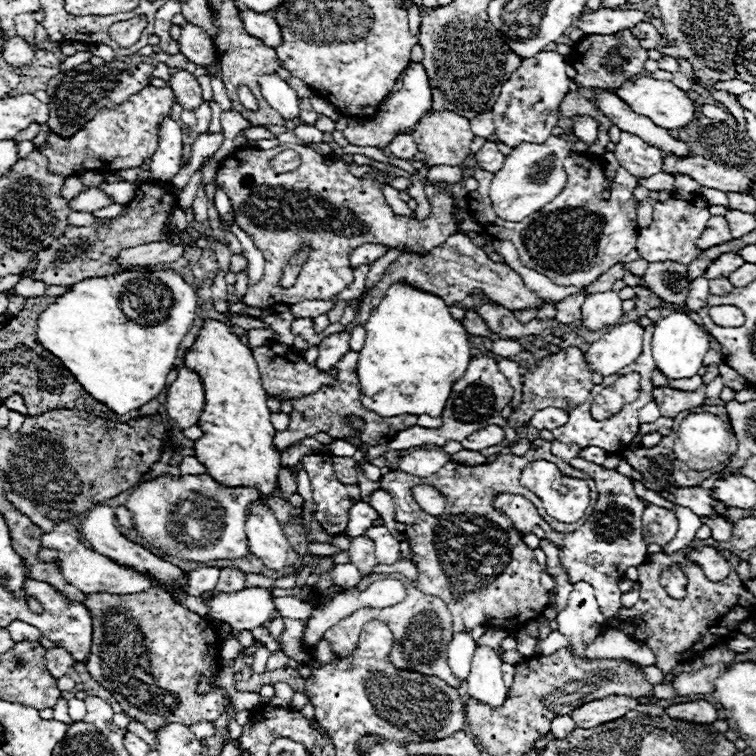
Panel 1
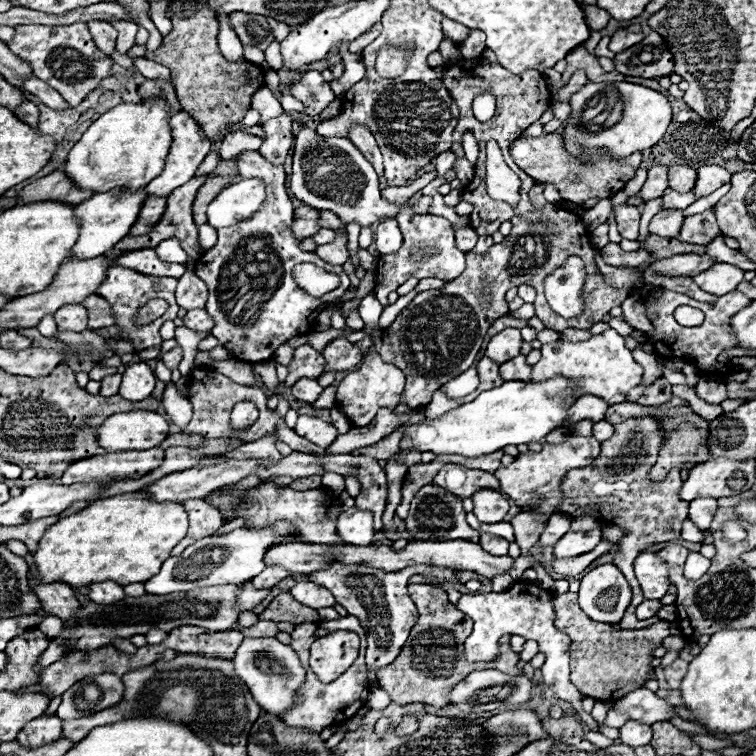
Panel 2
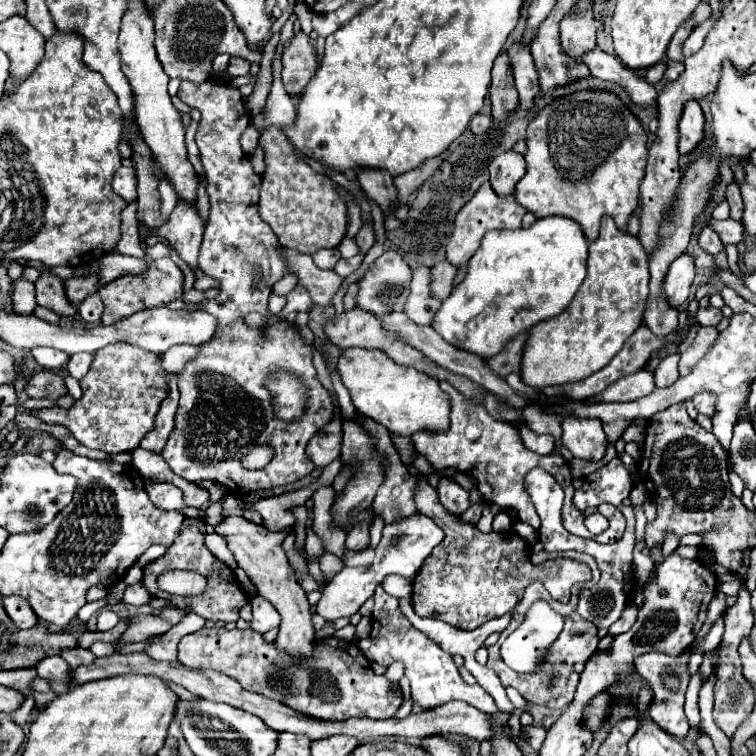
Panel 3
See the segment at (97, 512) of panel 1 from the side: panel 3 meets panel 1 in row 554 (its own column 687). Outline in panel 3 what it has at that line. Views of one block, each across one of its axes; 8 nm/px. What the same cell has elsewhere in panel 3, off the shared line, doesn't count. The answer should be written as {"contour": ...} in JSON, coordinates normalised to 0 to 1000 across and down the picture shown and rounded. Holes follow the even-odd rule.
{"contour":[[[923,135],[910,138],[905,143],[905,153],[899,159],[899,204],[913,204],[931,185],[931,148]]]}

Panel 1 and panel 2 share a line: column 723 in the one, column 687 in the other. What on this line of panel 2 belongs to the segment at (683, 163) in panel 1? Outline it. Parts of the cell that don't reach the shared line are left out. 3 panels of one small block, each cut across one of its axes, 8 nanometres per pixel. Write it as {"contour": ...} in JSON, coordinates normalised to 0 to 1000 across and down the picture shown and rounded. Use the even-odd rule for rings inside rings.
{"contour":[[[894,217],[886,220],[884,225],[884,235],[886,235],[886,249],[894,254],[910,254],[918,249],[921,241],[921,225],[905,217]]]}

